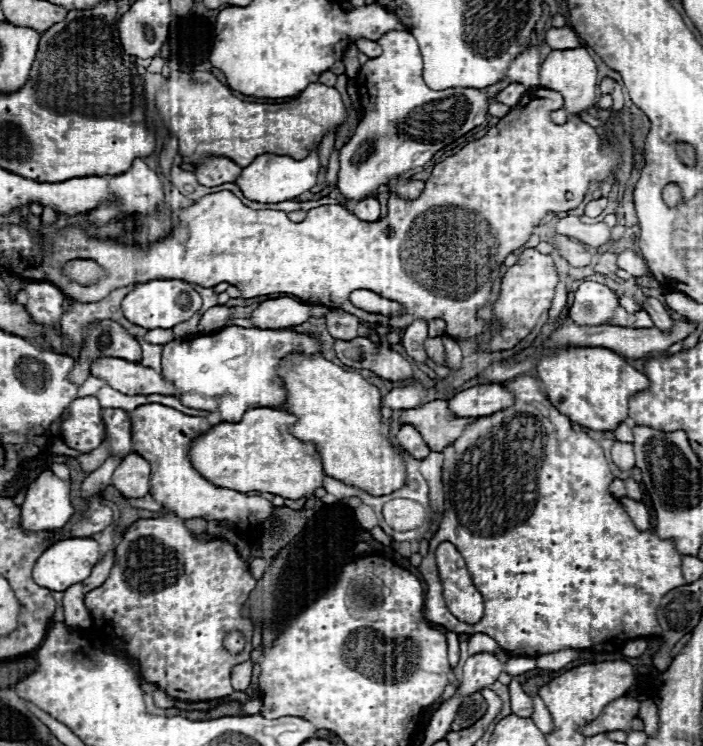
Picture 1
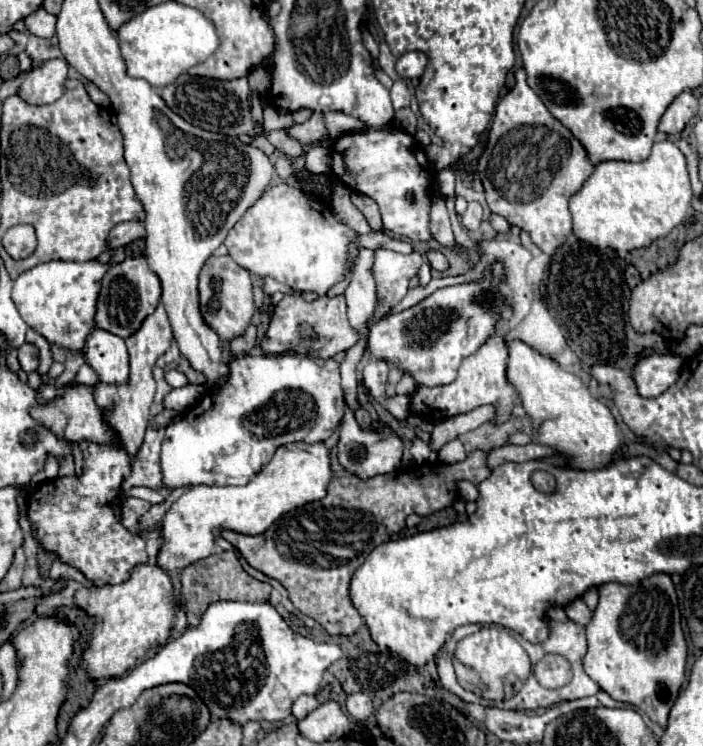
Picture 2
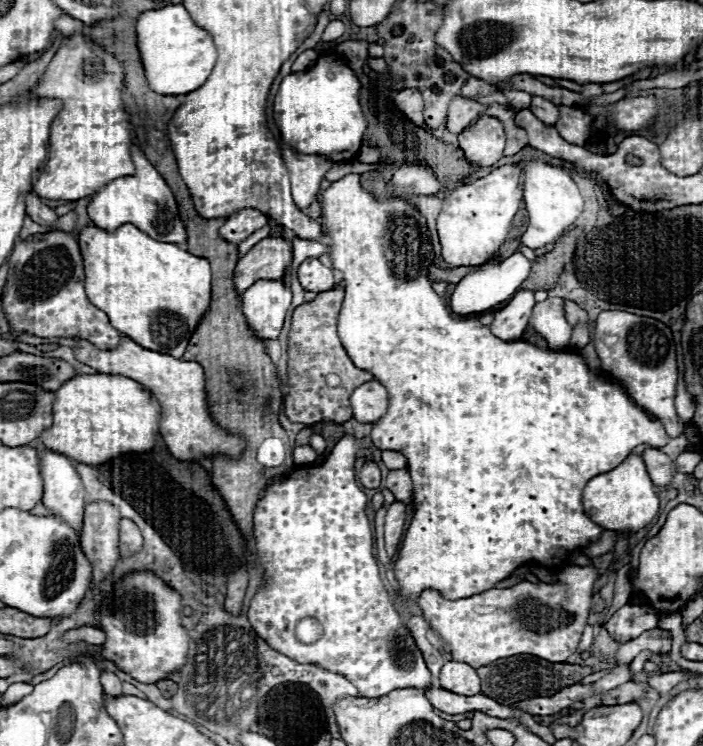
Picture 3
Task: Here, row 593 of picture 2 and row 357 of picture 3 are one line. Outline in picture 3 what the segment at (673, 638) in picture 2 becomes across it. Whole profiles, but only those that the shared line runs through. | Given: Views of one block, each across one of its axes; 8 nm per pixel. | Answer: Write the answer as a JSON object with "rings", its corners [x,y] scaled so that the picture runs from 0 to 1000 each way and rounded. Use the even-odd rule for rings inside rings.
{"rings":[[[859,416],[848,426],[842,458],[856,485],[856,496],[868,499],[890,520],[890,525],[908,544],[939,560],[947,571],[947,579],[956,587],[970,584],[973,568],[967,566],[959,550],[964,496],[962,496],[962,464],[953,440],[930,426],[902,424],[896,418]],[[862,450],[865,453],[871,450],[871,458]]]}

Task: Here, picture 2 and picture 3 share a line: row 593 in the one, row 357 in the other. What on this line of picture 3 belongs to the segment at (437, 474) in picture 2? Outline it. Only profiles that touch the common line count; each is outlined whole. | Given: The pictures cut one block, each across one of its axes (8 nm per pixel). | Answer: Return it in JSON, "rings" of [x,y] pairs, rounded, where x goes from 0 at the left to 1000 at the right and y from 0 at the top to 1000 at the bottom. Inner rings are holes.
{"rings":[[[481,381],[467,391],[455,391],[444,405],[424,410],[415,421],[415,440],[410,448],[410,531],[404,534],[404,555],[413,566],[495,566],[501,560],[501,523],[532,507],[526,499],[518,499],[501,488],[481,456],[478,429],[486,399],[489,383]]]}

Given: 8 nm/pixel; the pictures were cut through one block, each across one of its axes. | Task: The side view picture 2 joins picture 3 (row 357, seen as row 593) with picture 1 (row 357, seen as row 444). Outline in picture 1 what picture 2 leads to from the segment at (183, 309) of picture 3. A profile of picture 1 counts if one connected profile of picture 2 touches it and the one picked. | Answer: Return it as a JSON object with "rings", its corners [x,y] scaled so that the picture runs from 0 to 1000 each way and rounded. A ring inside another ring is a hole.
{"rings":[[[418,472],[418,477],[395,488],[395,507],[407,520],[407,542],[401,542],[401,550],[421,558],[413,582],[450,598],[467,638],[529,665],[549,665],[575,651],[575,619],[549,590],[555,571],[541,555],[543,536],[535,517],[512,501],[478,491],[458,475],[435,477],[430,472]]]}

